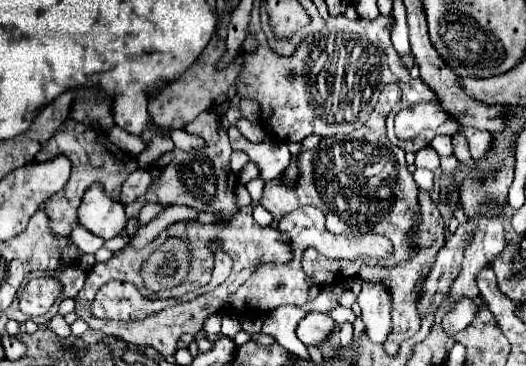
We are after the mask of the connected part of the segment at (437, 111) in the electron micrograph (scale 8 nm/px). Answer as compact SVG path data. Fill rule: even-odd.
M414 105L400 109L396 115L396 137L408 141L422 129L436 129L446 119L446 113L436 105Z

